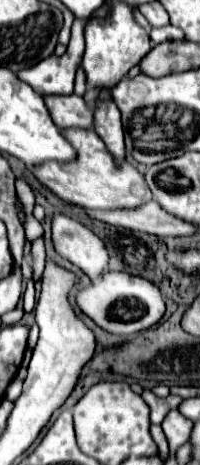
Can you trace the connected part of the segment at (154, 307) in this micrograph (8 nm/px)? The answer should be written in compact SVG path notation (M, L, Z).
M108 271L100 281L80 287L74 295L76 305L82 309L82 313L86 313L96 325L114 335L134 335L138 331L144 331L156 325L166 311L166 303L158 285L128 273Z

